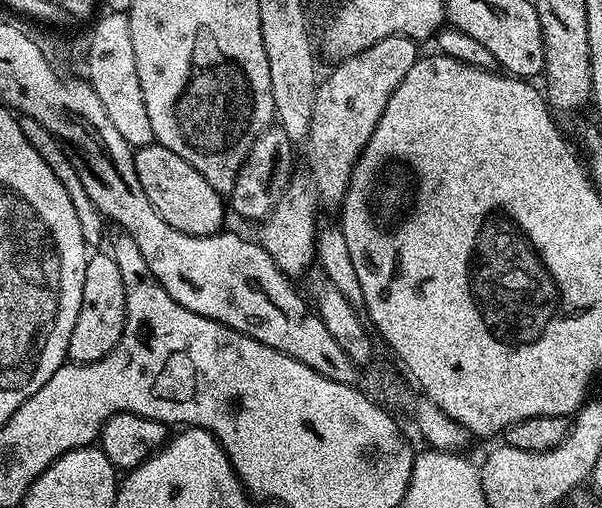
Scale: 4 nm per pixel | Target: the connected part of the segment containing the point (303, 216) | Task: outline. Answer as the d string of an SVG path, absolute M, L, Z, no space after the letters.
M395 35L394 37L382 37L378 45L370 45L370 49L362 49L349 59L341 59L335 64L336 67L328 76L319 80L316 96L314 97L313 117L310 119L309 135L306 142L308 149L308 172L305 175L297 174L284 191L284 195L278 201L278 205L268 214L268 218L263 220L258 236L260 246L270 253L274 265L282 269L285 275L297 277L314 263L316 256L316 233L318 222L316 223L316 206L319 203L343 204L344 196L347 195L349 187L352 186L352 170L366 145L370 141L370 133L378 125L394 89L410 73L410 69L416 64L418 58L417 40L411 39L408 35Z

